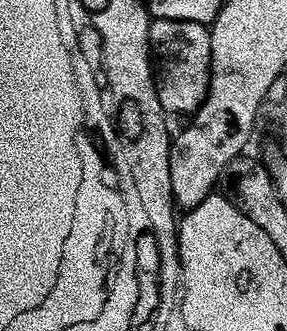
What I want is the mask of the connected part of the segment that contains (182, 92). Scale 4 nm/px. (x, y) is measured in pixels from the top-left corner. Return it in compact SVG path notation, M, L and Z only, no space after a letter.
M152 19L151 47L161 54L159 101L169 114L193 114L206 100L211 86L212 46L210 29L201 23L183 19Z

